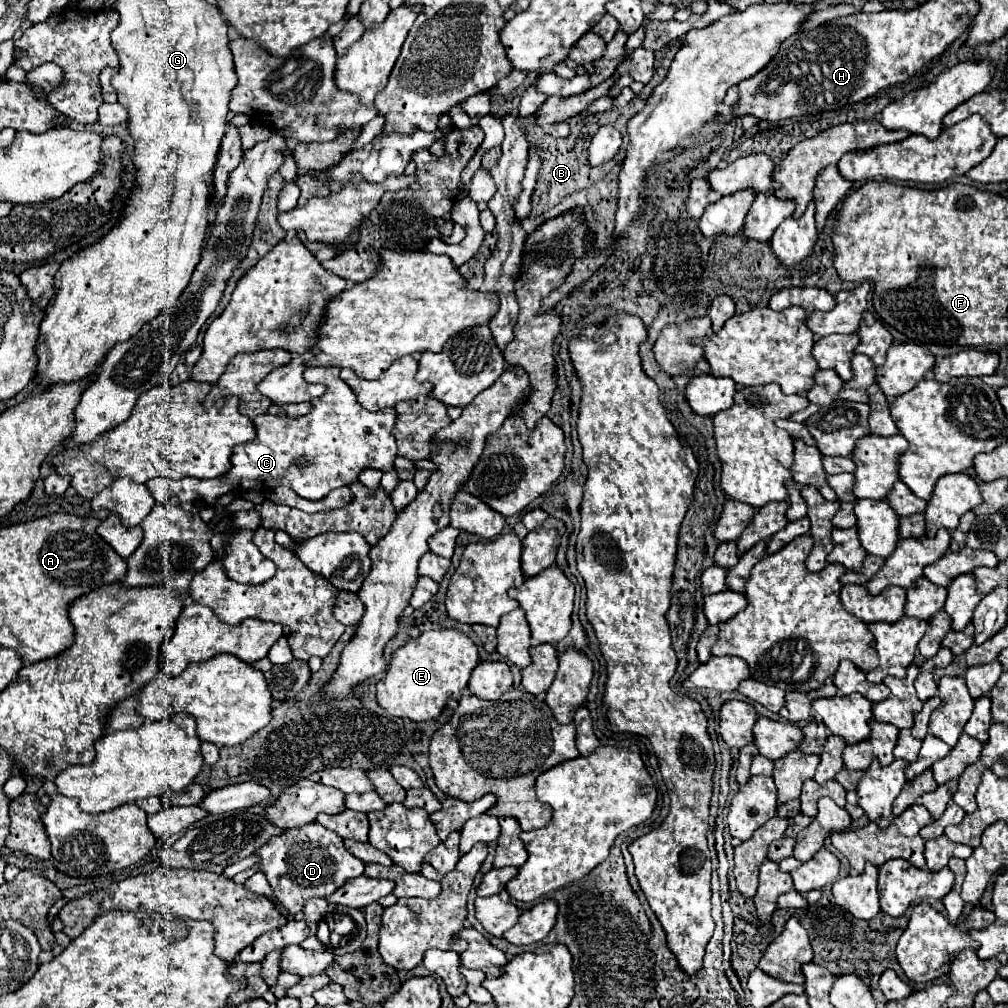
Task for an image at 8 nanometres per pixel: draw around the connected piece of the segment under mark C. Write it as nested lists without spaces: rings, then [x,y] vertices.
[[[307,368],[307,382],[323,382],[327,392],[313,400],[313,410],[303,416],[271,416],[263,414],[255,418],[257,436],[251,442],[239,444],[233,452],[231,470],[223,476],[201,480],[201,478],[183,478],[183,480],[167,480],[167,478],[151,478],[147,482],[149,492],[161,504],[179,506],[183,502],[205,502],[213,504],[219,496],[229,492],[249,492],[249,490],[265,490],[275,486],[287,486],[303,498],[319,500],[327,496],[331,490],[349,486],[357,480],[363,468],[391,470],[393,458],[397,456],[397,444],[393,436],[393,428],[397,424],[395,408],[387,408],[381,412],[369,412],[361,408],[355,400],[355,392],[347,388],[347,384],[339,378],[339,368]]]

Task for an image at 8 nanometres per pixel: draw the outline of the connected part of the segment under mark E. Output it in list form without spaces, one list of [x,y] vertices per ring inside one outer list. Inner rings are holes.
[[[429,630],[401,646],[383,680],[377,682],[377,702],[389,714],[413,722],[431,720],[441,714],[449,700],[459,700],[467,690],[471,670],[479,664],[475,642],[459,630]]]

